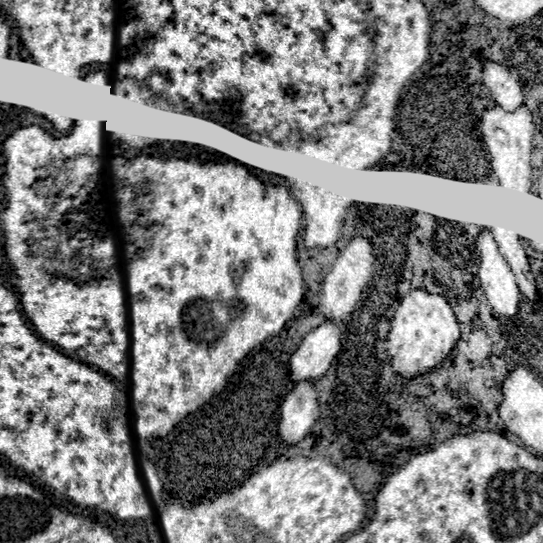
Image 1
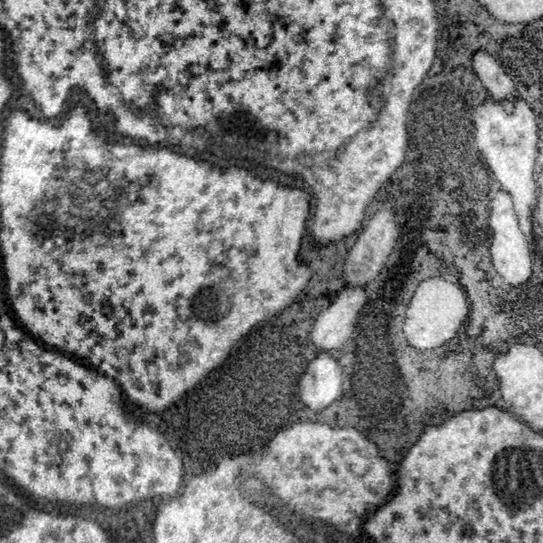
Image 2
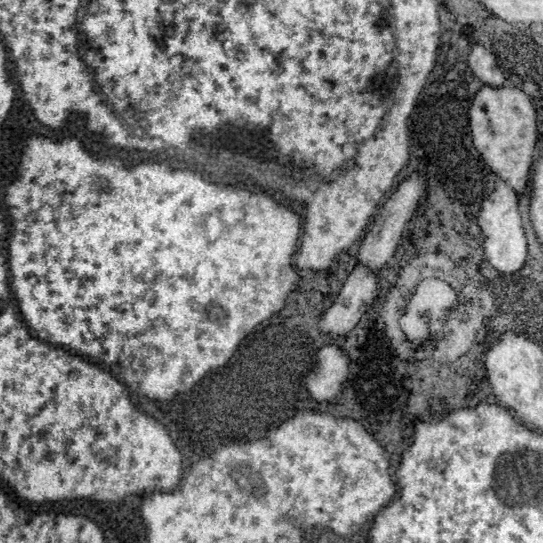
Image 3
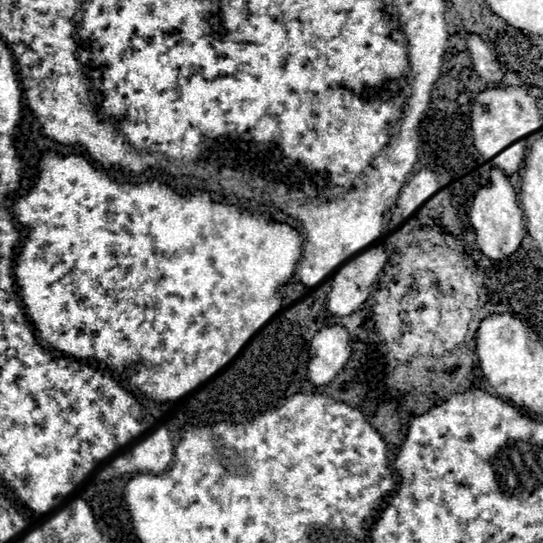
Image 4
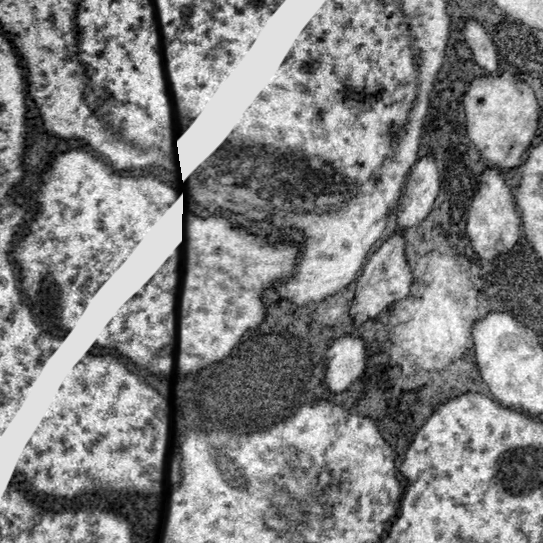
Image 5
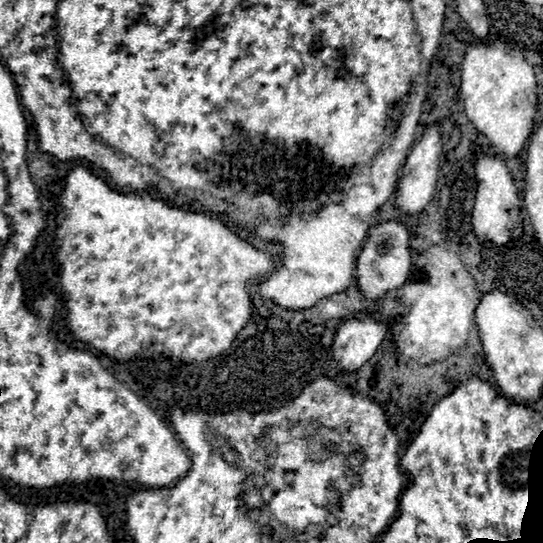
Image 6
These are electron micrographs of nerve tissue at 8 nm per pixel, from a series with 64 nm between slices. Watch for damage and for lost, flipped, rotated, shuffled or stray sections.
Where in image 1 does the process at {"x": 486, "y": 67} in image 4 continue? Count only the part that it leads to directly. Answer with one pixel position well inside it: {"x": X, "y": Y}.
{"x": 508, "y": 95}

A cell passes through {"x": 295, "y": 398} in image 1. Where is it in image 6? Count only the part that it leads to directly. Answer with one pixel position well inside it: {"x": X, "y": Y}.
{"x": 356, "y": 344}

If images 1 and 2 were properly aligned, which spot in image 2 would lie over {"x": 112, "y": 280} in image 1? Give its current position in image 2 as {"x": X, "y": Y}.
{"x": 90, "y": 269}

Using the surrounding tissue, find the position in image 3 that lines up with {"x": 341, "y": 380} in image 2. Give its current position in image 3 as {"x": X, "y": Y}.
{"x": 340, "y": 378}

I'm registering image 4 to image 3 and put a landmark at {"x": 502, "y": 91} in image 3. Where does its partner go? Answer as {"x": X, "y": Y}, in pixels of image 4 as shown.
{"x": 508, "y": 100}

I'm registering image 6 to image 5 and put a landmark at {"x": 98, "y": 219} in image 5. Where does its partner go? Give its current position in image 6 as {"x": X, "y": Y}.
{"x": 100, "y": 233}

